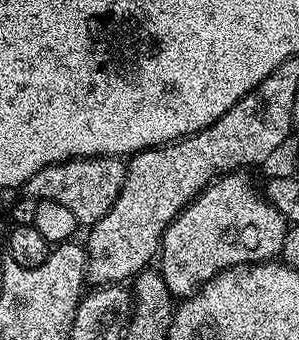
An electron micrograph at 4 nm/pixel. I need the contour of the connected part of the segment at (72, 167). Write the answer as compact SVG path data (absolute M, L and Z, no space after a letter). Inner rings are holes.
M82 157L66 160L64 163L50 164L38 171L23 185L25 195L35 199L50 200L66 206L75 214L79 225L95 224L108 212L112 202L118 197L125 176L125 163L115 157Z

